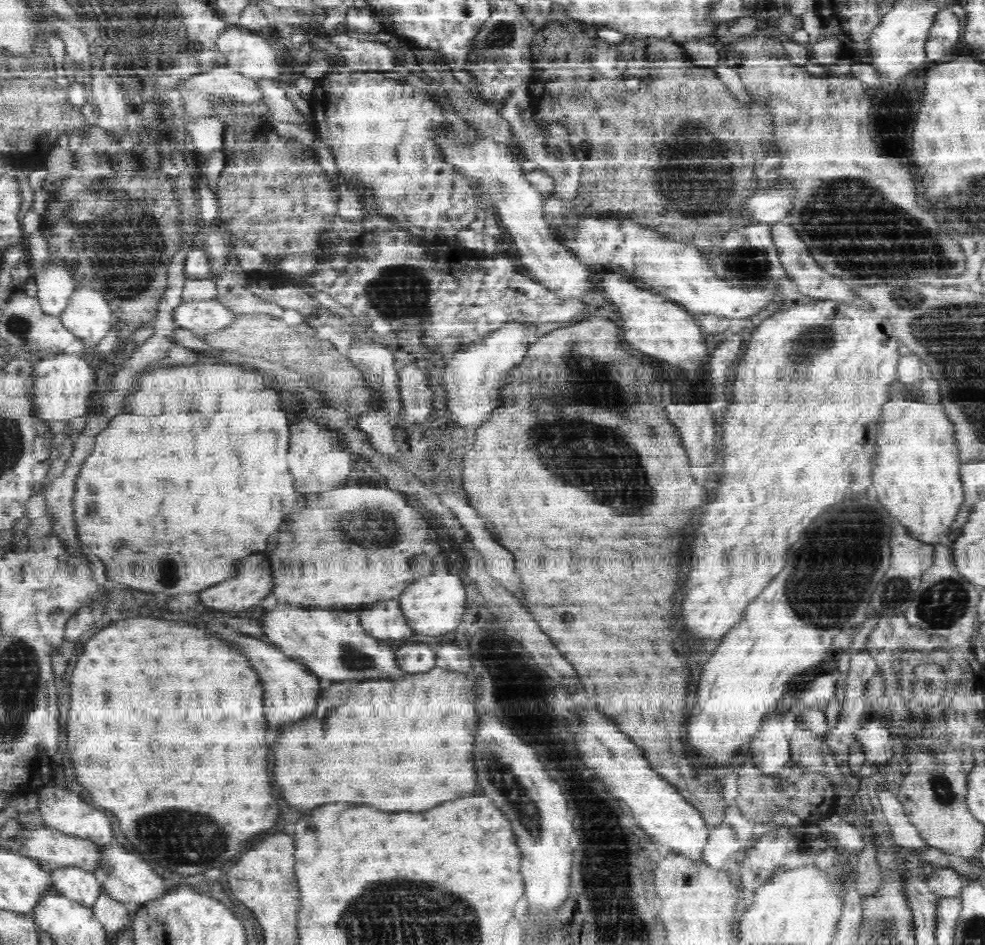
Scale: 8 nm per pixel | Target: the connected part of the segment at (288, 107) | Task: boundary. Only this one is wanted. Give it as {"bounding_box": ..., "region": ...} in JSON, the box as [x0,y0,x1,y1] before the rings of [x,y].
{"bounding_box":[258,79,323,145],"region":[[[271,79],[258,80],[262,87],[263,100],[269,106],[269,117],[280,122],[290,122],[290,124],[304,124],[314,132],[313,145],[322,144],[323,138],[319,136],[318,112],[315,110],[310,116],[302,114],[296,109],[294,102],[288,99],[285,90]]]}

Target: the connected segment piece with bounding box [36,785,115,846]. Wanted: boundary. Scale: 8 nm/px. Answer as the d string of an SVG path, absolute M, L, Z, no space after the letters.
M46 785L42 787L36 795L39 812L46 826L67 835L91 838L105 846L114 844L114 828L112 828L112 822L110 822L110 818L106 816L106 812L102 810L102 807L88 804L84 798L80 798L76 792L68 790L66 786L62 789L56 788L53 785Z

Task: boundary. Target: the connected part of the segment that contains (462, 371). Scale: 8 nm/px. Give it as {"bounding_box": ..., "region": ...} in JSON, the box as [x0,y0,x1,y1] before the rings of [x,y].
{"bounding_box":[444,324,532,425],"region":[[[504,324],[496,328],[496,332],[488,332],[484,338],[468,343],[466,348],[458,349],[451,355],[451,360],[446,362],[444,386],[447,389],[447,408],[457,425],[480,425],[489,418],[494,408],[503,404],[500,402],[500,388],[504,386],[512,366],[518,366],[526,356],[530,346],[528,332],[532,328],[532,324]]]}

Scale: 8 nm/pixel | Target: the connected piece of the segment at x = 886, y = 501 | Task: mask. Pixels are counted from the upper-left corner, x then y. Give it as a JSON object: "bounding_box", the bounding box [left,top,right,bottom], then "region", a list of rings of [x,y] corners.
{"bounding_box":[872,400,965,542],"region":[[[889,400],[880,420],[880,458],[872,482],[878,500],[922,542],[948,542],[952,522],[965,500],[955,423],[940,404]]]}

